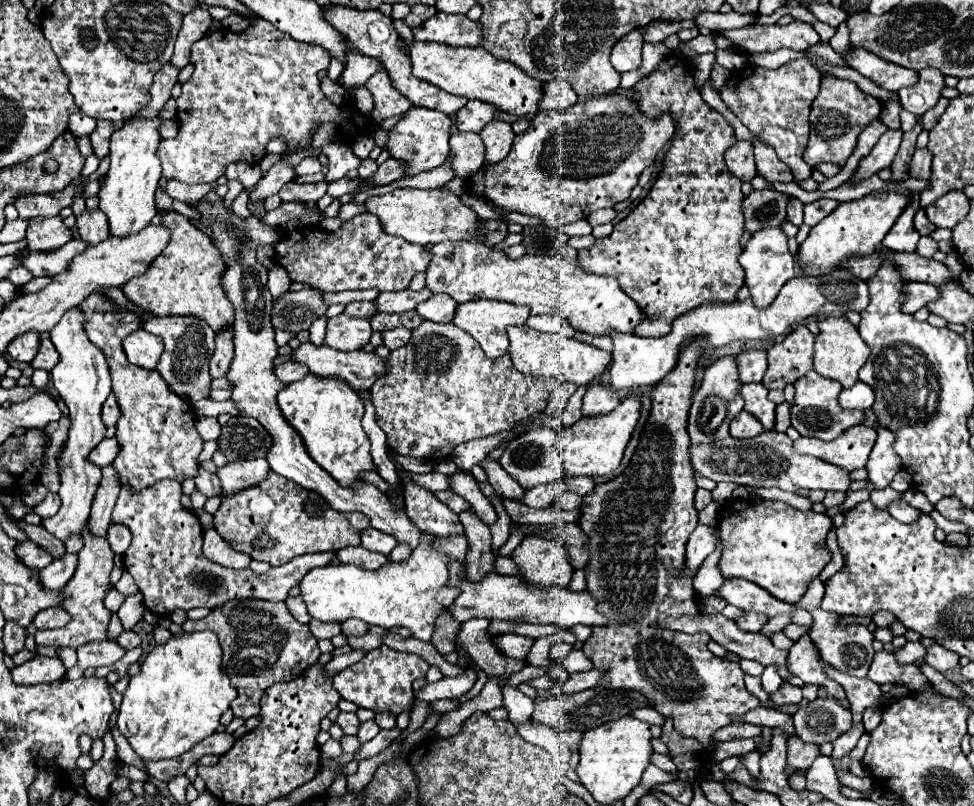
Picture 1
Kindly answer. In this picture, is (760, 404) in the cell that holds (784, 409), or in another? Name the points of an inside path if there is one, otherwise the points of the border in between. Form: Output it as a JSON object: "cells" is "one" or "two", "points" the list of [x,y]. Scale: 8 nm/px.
{"cells":"two","points":[[773,430],[775,425],[775,414],[777,406]]}

